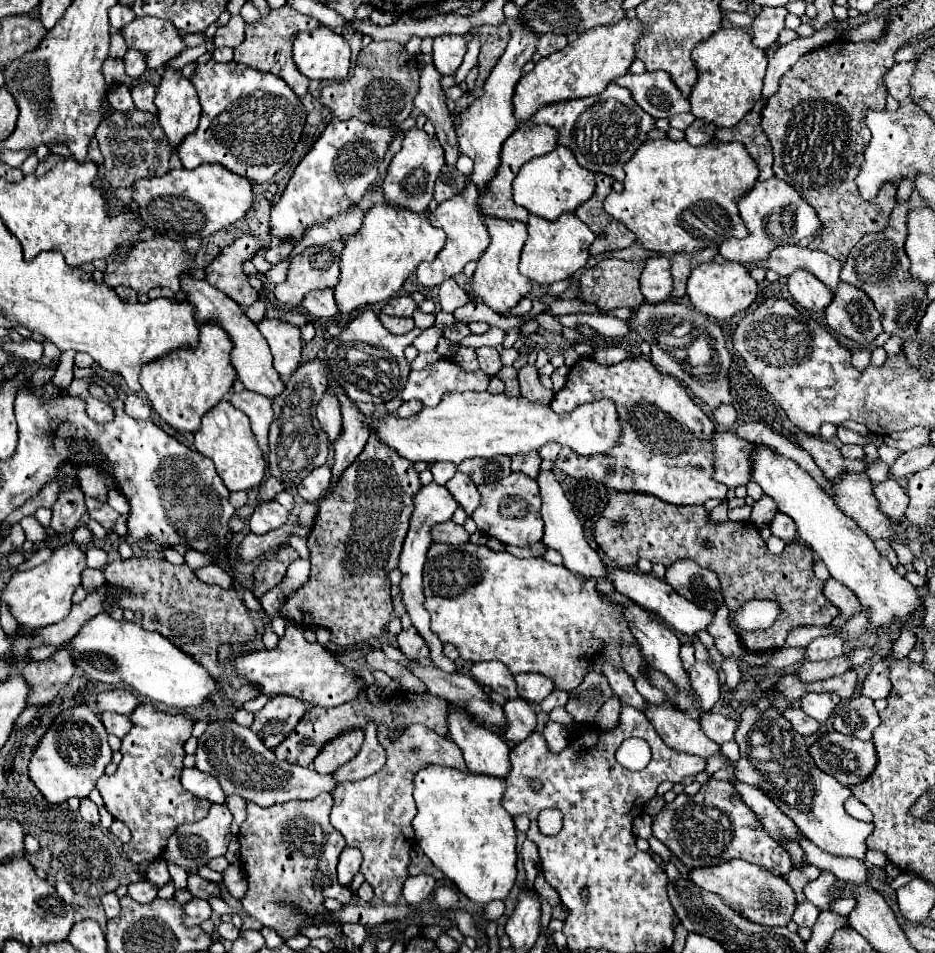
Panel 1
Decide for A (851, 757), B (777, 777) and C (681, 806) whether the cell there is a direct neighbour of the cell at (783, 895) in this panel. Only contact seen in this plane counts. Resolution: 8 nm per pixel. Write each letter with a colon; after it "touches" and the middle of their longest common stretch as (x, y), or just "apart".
A: apart
B: apart
C: touches (743, 860)

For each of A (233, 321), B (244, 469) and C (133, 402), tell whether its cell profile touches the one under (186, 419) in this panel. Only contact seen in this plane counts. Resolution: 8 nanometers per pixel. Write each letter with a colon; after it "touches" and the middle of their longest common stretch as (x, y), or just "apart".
A: touches (229, 340)
B: touches (207, 411)
C: touches (147, 400)

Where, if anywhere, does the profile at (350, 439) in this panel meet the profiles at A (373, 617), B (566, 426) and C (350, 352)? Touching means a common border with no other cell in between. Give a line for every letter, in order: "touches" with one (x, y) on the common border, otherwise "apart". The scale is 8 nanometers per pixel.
A: touches (355, 458)
B: touches (364, 425)
C: touches (346, 394)

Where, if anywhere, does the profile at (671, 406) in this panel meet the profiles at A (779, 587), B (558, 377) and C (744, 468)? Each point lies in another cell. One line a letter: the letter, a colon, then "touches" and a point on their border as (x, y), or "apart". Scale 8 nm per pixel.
A: touches (656, 496)
B: touches (565, 382)
C: touches (712, 462)

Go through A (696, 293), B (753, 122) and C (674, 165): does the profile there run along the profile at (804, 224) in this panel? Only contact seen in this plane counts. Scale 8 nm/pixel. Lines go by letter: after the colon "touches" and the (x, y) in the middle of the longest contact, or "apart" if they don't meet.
A: touches (738, 264)
B: touches (765, 179)
C: touches (741, 219)

